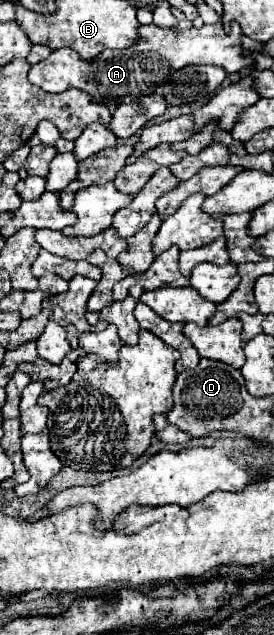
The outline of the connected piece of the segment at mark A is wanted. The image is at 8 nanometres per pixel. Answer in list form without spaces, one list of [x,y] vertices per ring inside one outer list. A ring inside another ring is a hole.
[[[221,22],[217,24],[205,24],[201,28],[191,28],[191,30],[185,30],[185,32],[171,32],[171,30],[165,30],[165,28],[159,28],[155,24],[145,24],[139,28],[139,36],[141,40],[125,50],[103,50],[95,60],[83,60],[79,58],[77,52],[73,52],[71,48],[57,48],[53,50],[53,54],[47,58],[47,60],[41,60],[39,64],[35,64],[29,72],[29,82],[43,88],[45,92],[65,92],[69,88],[79,88],[79,90],[85,90],[93,96],[95,102],[99,104],[105,104],[111,112],[117,110],[119,104],[129,104],[129,102],[135,102],[143,96],[149,96],[153,94],[165,80],[169,74],[173,74],[175,70],[179,70],[181,66],[189,66],[189,64],[213,64],[213,66],[223,66],[229,74],[237,74],[249,66],[255,64],[255,60],[251,56],[245,54],[245,50],[241,48],[241,28],[236,24],[238,28],[232,28],[231,33],[227,34],[221,26]]]

